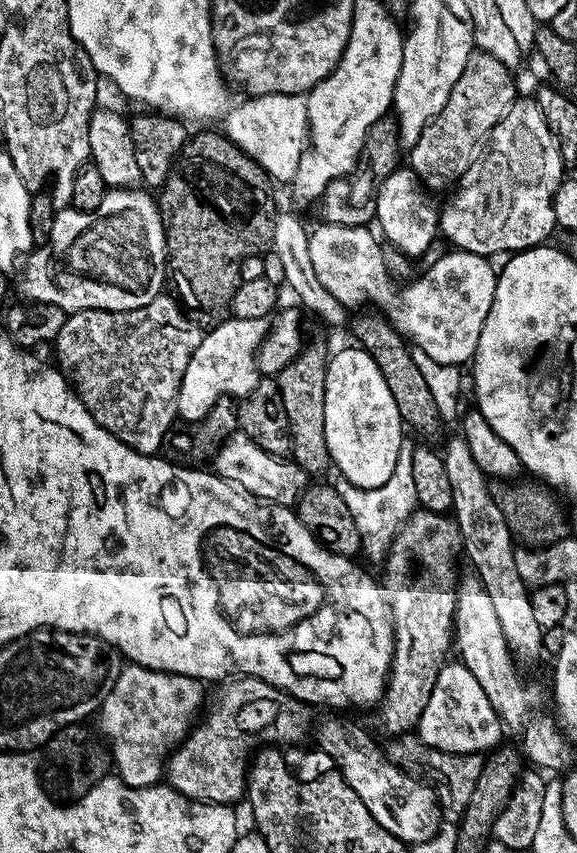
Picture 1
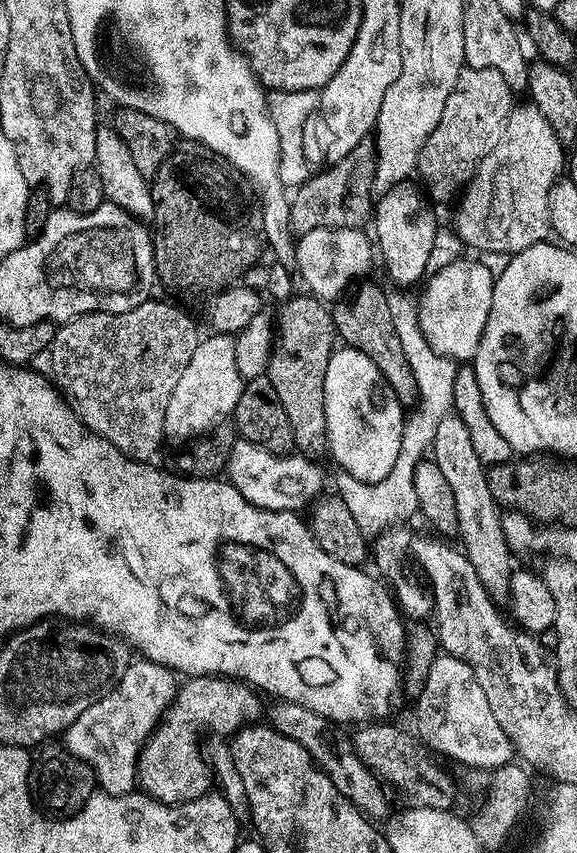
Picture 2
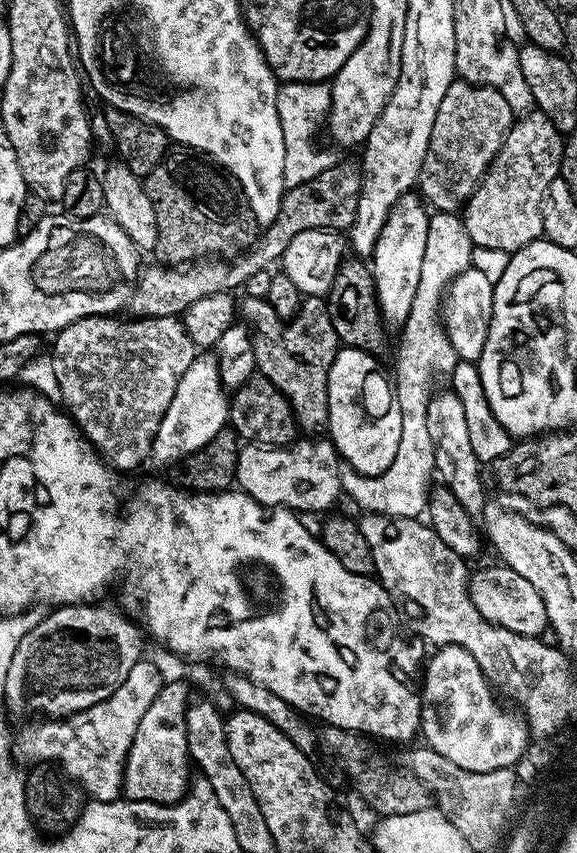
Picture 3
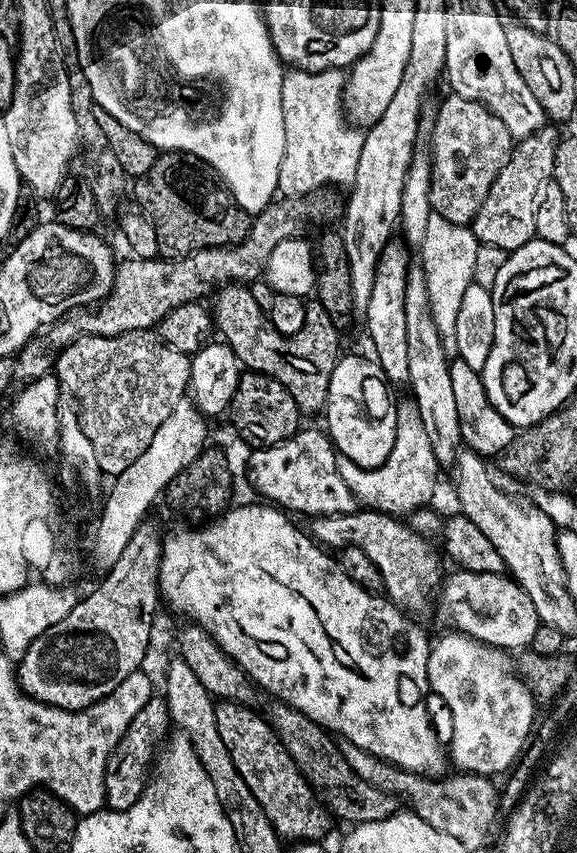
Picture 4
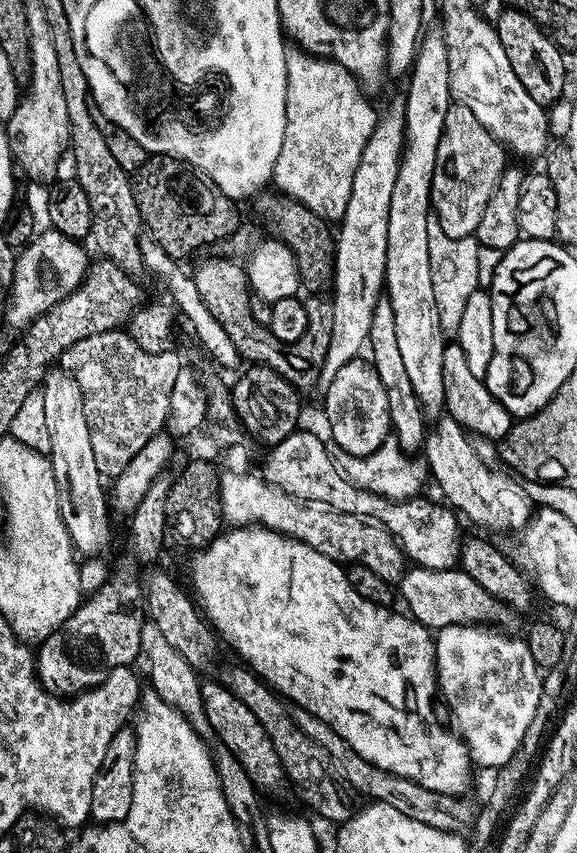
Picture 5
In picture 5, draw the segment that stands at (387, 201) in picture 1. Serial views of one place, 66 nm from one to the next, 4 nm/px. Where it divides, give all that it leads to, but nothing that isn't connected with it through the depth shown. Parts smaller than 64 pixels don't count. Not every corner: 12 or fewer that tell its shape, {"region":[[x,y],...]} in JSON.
{"region":[[374,306],[366,348],[395,443],[419,453],[426,417],[410,386],[394,310]]}

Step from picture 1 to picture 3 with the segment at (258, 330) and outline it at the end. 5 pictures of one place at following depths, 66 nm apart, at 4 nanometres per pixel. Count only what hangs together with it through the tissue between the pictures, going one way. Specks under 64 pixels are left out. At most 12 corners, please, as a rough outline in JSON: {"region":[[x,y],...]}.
{"region":[[199,353],[178,382],[151,459],[173,465],[229,423],[218,360]]}

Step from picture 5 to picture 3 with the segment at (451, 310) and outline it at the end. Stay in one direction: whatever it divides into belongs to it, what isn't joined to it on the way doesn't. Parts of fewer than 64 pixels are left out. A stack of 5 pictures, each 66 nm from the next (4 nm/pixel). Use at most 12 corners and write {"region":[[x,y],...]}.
{"region":[[463,219],[428,220],[410,314],[399,329],[394,387],[428,408],[430,376],[458,362],[441,318],[443,296],[471,267]]}

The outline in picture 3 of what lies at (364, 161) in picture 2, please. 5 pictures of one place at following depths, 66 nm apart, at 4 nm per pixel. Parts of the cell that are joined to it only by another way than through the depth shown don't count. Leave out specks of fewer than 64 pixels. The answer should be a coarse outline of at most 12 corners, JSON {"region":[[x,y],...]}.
{"region":[[336,162],[287,189],[247,252],[137,275],[131,315],[179,317],[243,289],[302,230],[347,230],[361,169]]}

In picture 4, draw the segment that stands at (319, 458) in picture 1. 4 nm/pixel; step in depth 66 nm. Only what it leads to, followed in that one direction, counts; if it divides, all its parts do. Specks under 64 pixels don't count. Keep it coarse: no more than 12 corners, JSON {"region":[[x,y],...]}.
{"region":[[247,286],[216,289],[215,327],[249,372],[290,390],[301,414],[328,407],[338,324],[309,299],[283,336]]}

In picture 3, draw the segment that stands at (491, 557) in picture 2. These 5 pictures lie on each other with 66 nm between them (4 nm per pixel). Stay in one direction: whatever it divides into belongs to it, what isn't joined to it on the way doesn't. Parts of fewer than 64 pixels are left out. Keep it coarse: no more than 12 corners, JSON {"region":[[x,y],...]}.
{"region":[[450,390],[426,410],[443,487],[476,514],[482,465],[462,402]]}

